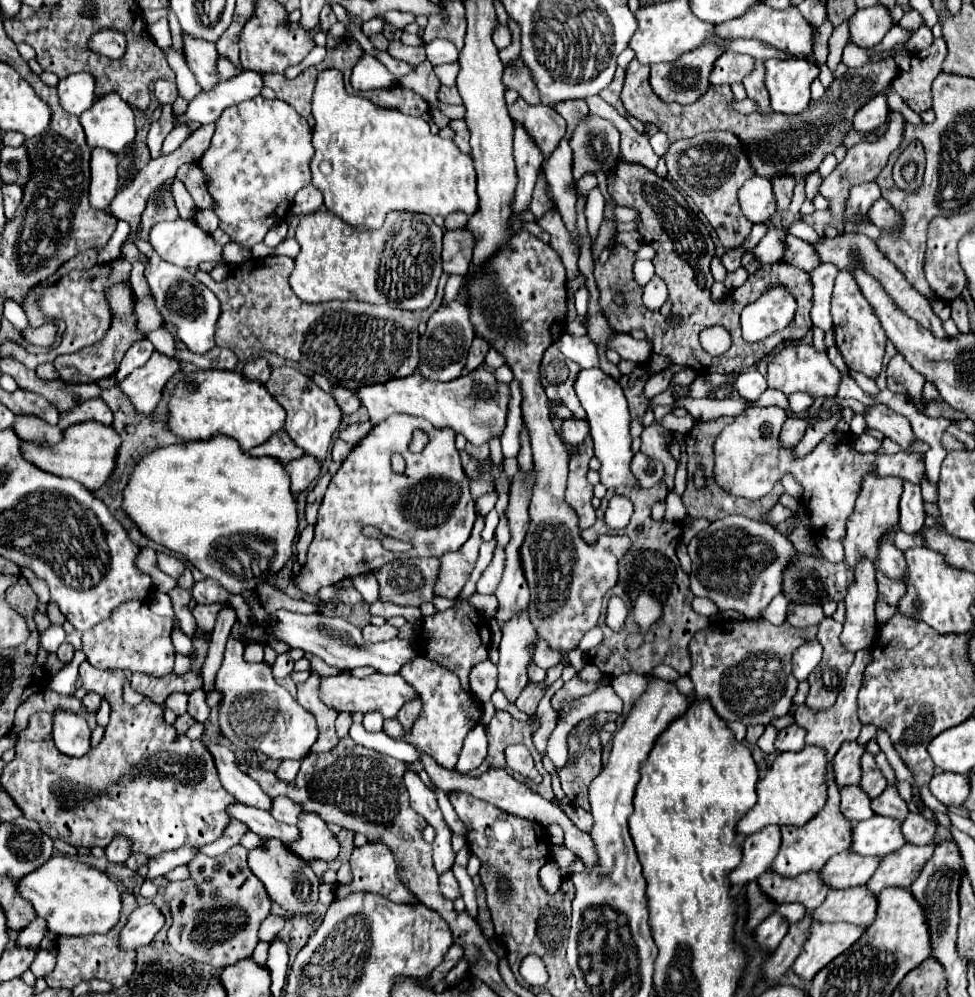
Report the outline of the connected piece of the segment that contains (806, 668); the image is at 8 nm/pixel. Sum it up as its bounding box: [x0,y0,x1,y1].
[793,641,823,681]

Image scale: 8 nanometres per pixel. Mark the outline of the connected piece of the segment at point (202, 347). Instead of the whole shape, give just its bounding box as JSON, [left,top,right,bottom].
[134,225,219,353]

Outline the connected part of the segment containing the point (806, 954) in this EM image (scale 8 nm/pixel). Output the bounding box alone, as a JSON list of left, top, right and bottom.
[793,923,865,981]

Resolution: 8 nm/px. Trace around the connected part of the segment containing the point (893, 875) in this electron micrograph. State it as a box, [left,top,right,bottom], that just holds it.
[867,845,935,893]

